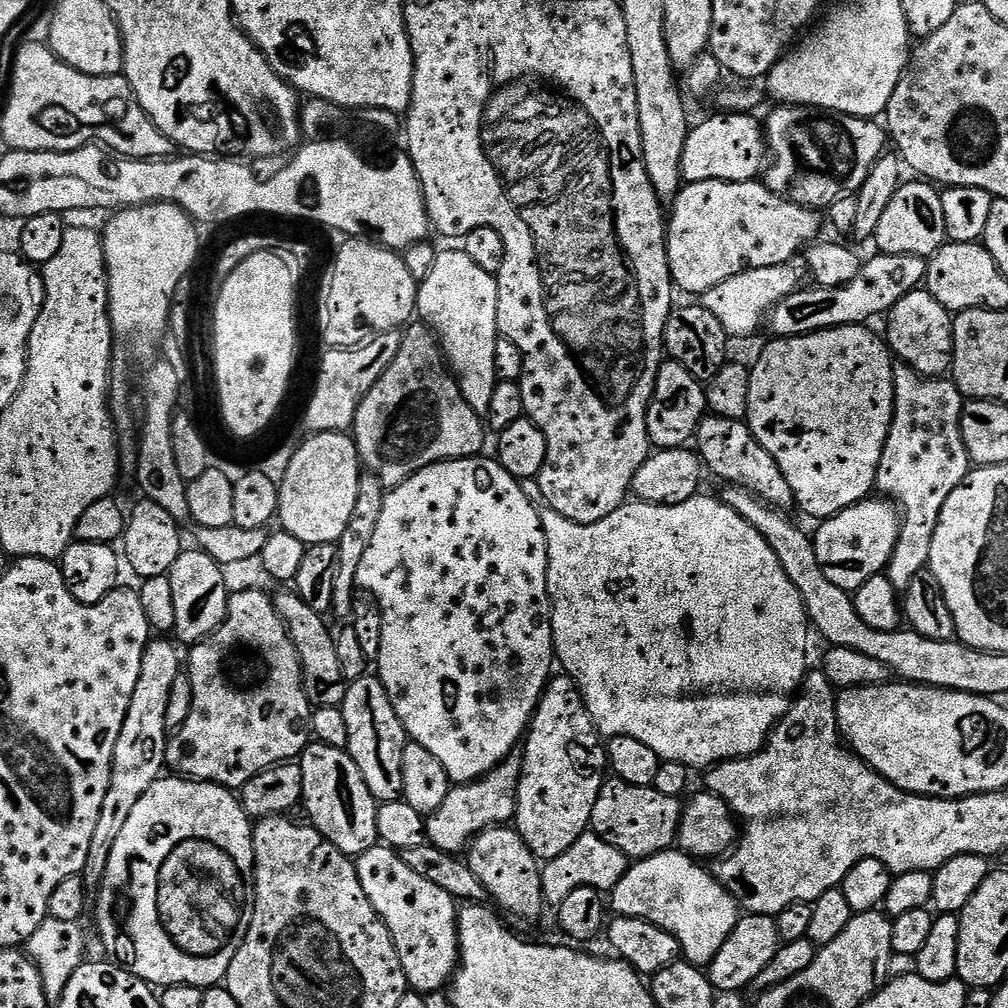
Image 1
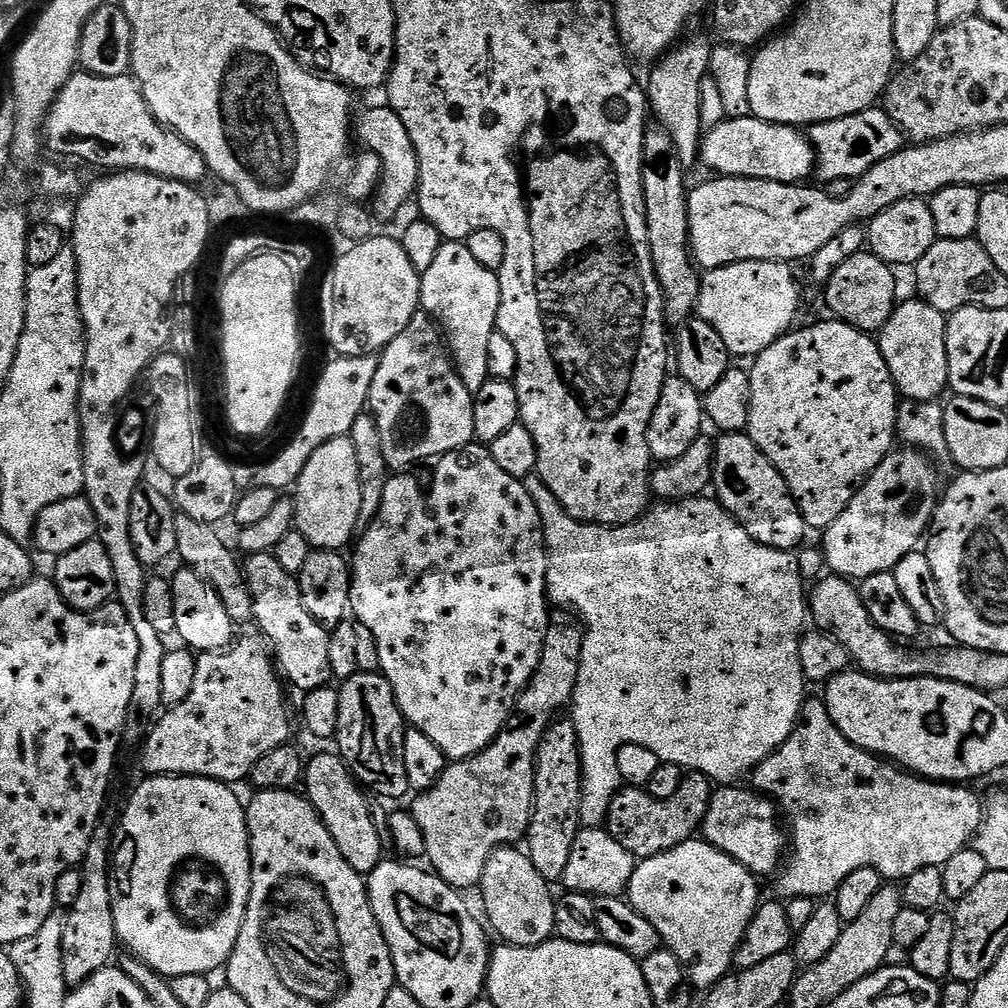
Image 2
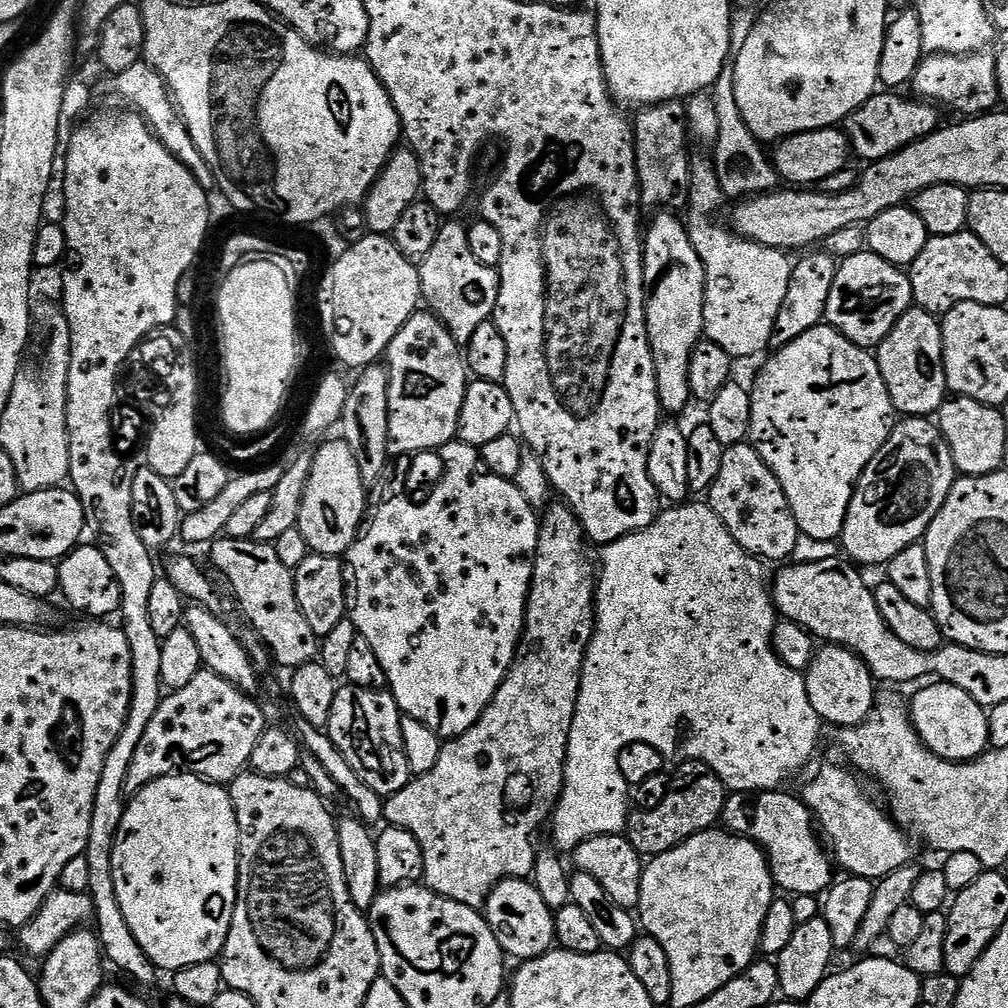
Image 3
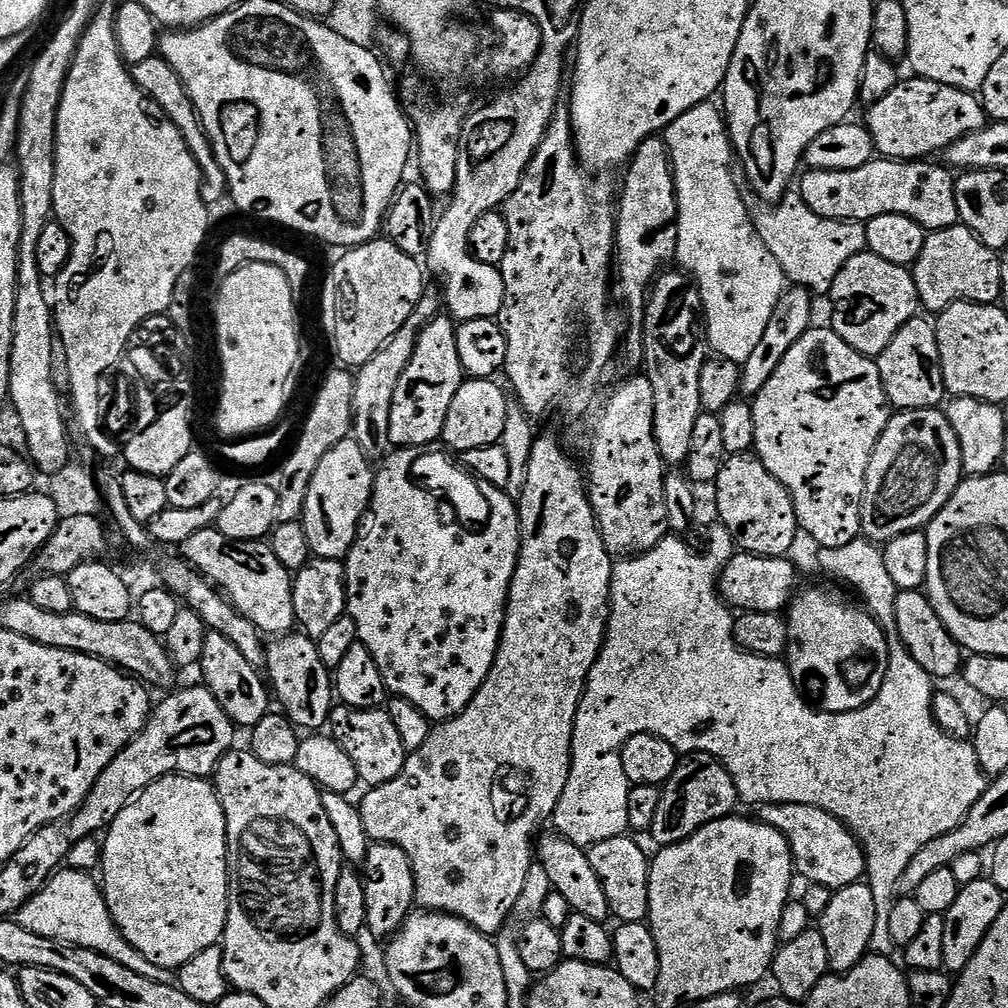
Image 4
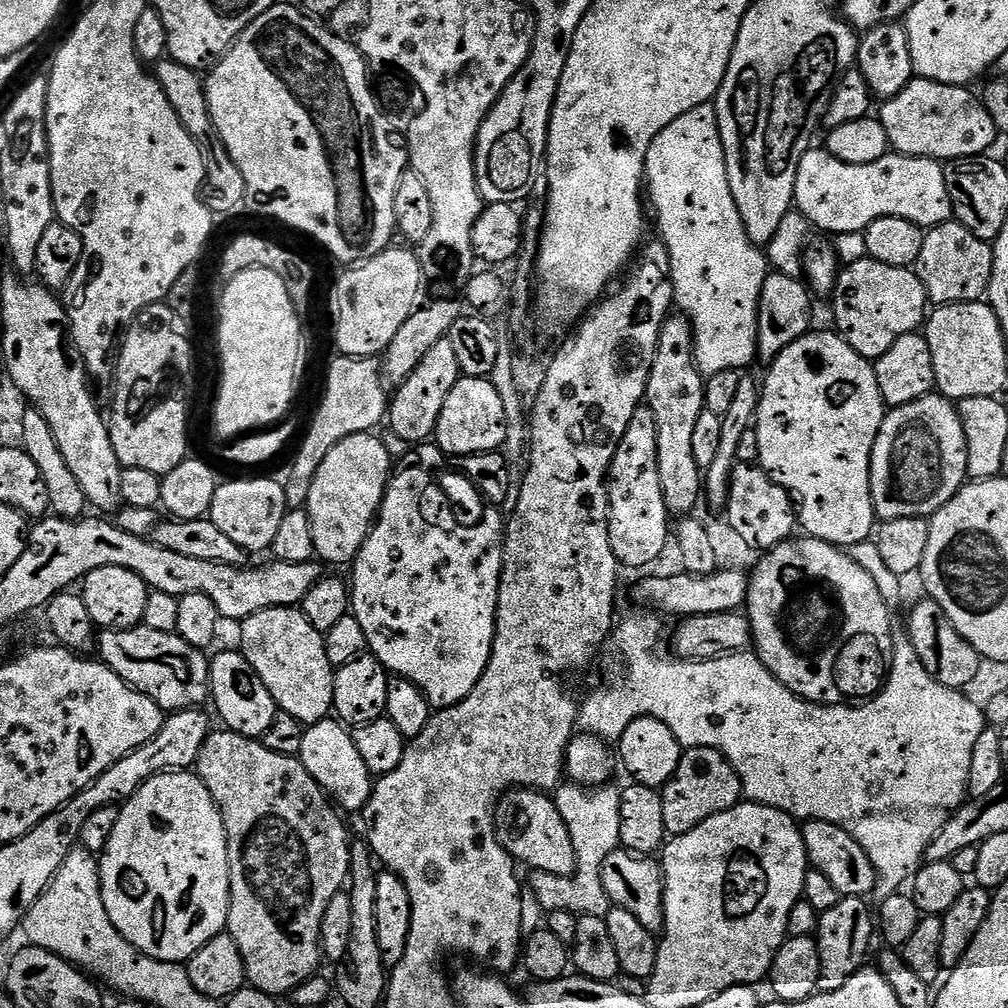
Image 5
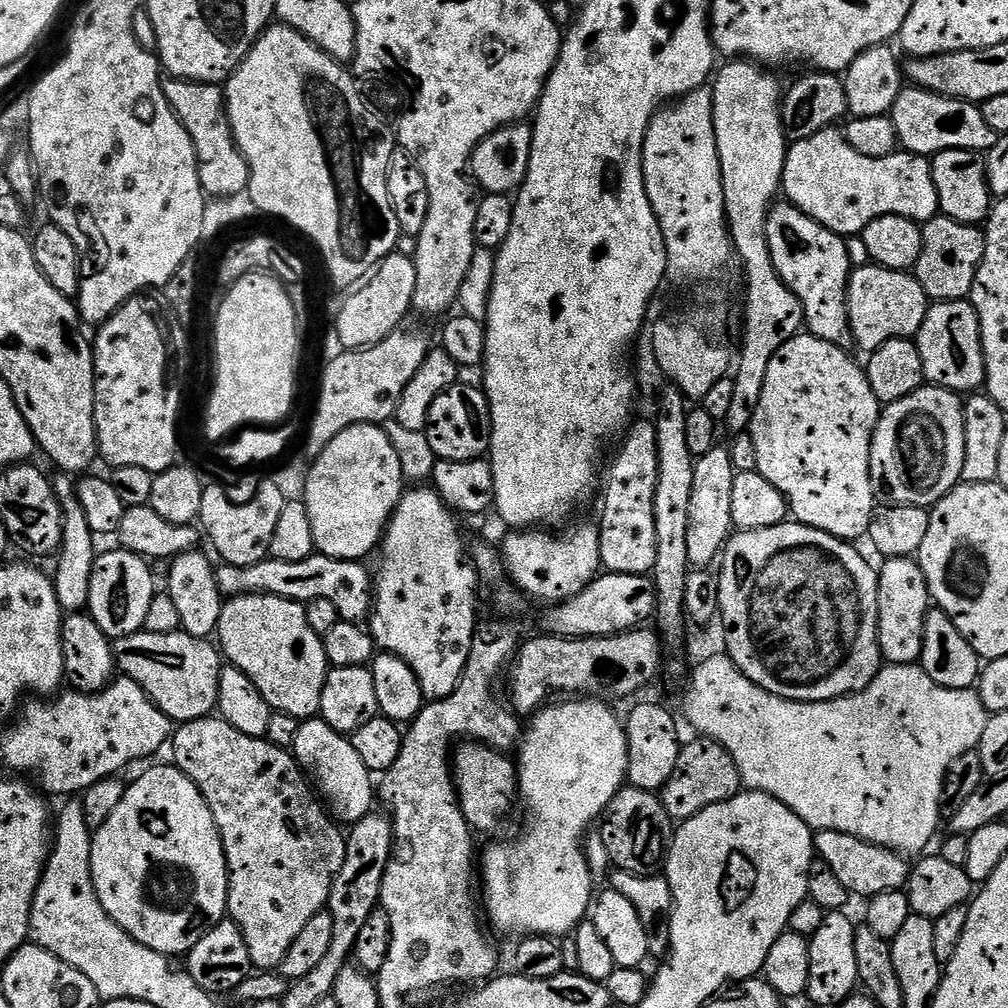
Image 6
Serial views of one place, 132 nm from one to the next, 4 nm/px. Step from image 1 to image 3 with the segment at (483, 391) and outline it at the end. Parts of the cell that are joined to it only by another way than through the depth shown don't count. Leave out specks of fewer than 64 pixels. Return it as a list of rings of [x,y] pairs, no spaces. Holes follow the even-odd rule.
[[[448,223],[441,227],[438,242],[434,242],[434,250],[426,254],[418,267],[423,303],[450,330],[457,344],[467,345],[474,330],[492,320],[500,293],[497,269],[482,266],[482,262],[470,254],[468,228],[465,225]]]

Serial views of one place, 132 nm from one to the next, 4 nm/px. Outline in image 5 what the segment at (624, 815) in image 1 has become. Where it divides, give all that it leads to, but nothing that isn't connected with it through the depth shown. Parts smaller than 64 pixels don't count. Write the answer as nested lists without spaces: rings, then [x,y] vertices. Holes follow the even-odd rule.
[[[689,748],[681,755],[678,770],[674,770],[662,789],[664,831],[669,837],[686,834],[694,830],[694,826],[706,822],[706,818],[730,810],[741,800],[740,779],[732,763],[713,748]]]

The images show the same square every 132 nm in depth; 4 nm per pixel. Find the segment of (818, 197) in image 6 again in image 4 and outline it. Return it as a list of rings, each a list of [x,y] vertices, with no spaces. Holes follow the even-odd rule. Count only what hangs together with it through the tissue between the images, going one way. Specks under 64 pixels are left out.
[[[874,158],[866,166],[858,166],[858,170],[839,172],[838,170],[814,168],[805,171],[799,177],[798,191],[800,197],[806,202],[806,206],[810,206],[810,210],[814,210],[814,214],[822,214],[822,218],[867,222],[882,214],[902,214],[914,222],[918,222],[926,230],[949,228],[960,223],[958,202],[956,201],[956,182],[953,173],[943,163],[941,163],[942,165],[932,163],[936,162]]]

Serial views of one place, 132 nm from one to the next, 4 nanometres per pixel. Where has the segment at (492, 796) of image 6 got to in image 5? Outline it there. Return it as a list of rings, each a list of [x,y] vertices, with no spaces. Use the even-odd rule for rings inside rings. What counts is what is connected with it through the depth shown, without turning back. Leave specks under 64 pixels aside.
[[[521,788],[505,792],[496,805],[496,837],[513,860],[523,867],[525,864],[525,869],[536,868],[564,876],[571,876],[576,871],[570,830],[566,830],[566,822],[562,822],[562,814],[558,814],[556,801],[547,791]]]

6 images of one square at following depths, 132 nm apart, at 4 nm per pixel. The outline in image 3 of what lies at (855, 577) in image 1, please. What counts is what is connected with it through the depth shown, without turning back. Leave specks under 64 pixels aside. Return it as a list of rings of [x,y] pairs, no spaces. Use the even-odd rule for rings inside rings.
[[[928,418],[901,419],[856,483],[842,537],[847,559],[860,566],[884,566],[906,546],[923,541],[957,479],[956,463],[939,427]]]

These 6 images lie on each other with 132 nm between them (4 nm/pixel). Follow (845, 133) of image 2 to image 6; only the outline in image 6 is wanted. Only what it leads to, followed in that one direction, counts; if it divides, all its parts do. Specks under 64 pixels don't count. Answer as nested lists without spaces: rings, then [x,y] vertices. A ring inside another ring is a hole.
[[[905,86],[898,94],[891,110],[894,130],[898,130],[900,148],[911,152],[913,156],[936,156],[946,150],[970,150],[981,154],[996,145],[998,134],[986,126],[979,107],[967,100],[957,100],[954,96],[940,96],[937,92],[928,92],[925,88]]]

